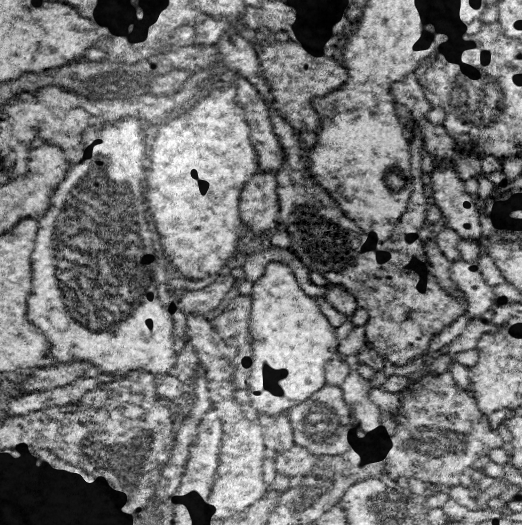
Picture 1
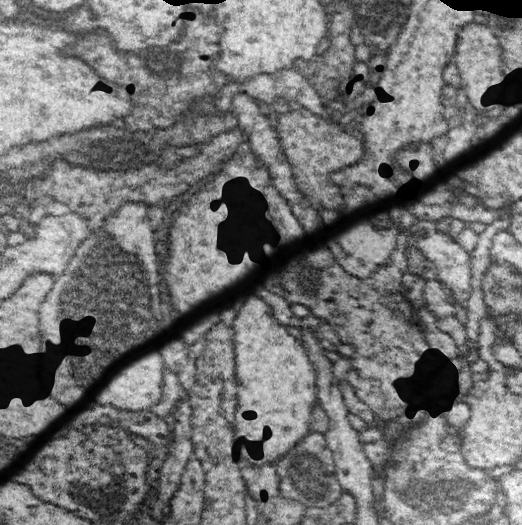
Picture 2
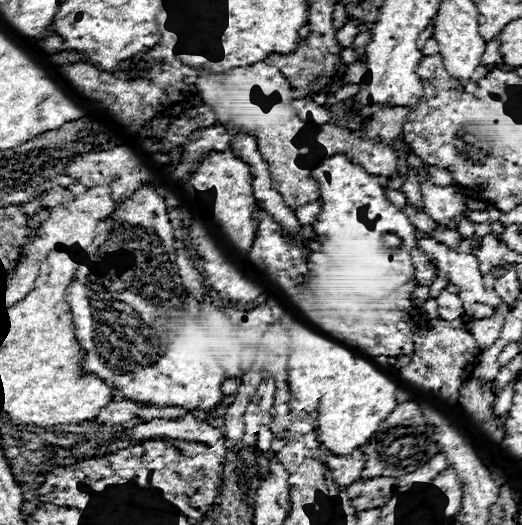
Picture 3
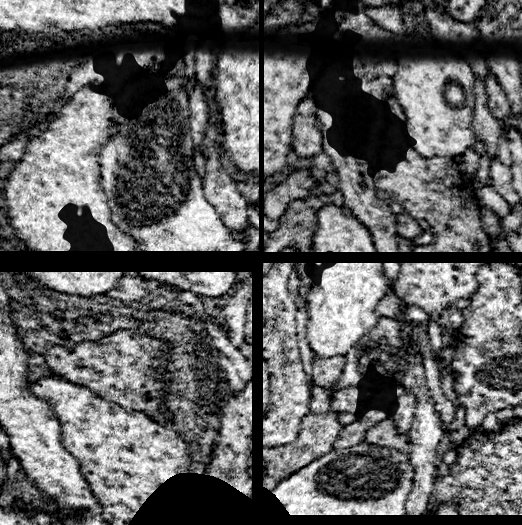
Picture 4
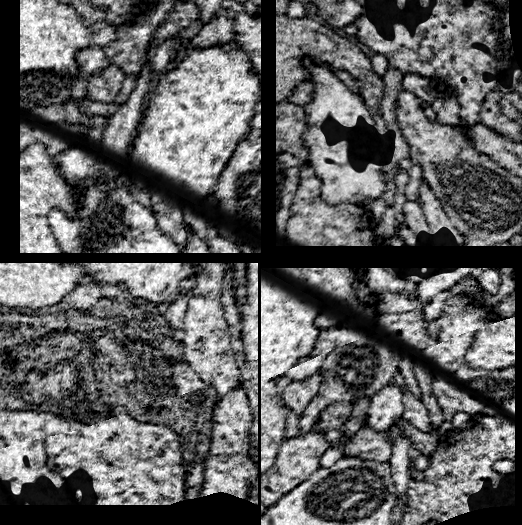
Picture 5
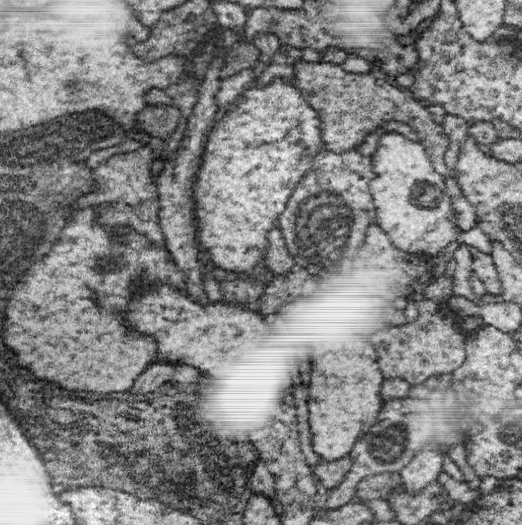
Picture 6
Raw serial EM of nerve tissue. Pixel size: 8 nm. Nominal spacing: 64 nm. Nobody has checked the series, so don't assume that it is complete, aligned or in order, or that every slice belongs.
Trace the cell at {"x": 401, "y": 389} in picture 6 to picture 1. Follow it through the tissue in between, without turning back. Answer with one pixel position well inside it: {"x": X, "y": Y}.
{"x": 337, "y": 371}

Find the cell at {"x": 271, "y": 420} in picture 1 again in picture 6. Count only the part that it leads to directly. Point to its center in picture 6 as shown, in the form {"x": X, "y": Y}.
{"x": 330, "y": 473}

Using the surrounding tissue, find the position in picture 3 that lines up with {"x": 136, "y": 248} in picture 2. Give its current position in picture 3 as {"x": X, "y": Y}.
{"x": 152, "y": 218}

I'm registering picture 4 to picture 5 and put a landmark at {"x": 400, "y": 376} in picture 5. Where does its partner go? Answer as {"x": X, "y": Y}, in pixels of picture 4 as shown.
{"x": 429, "y": 373}

